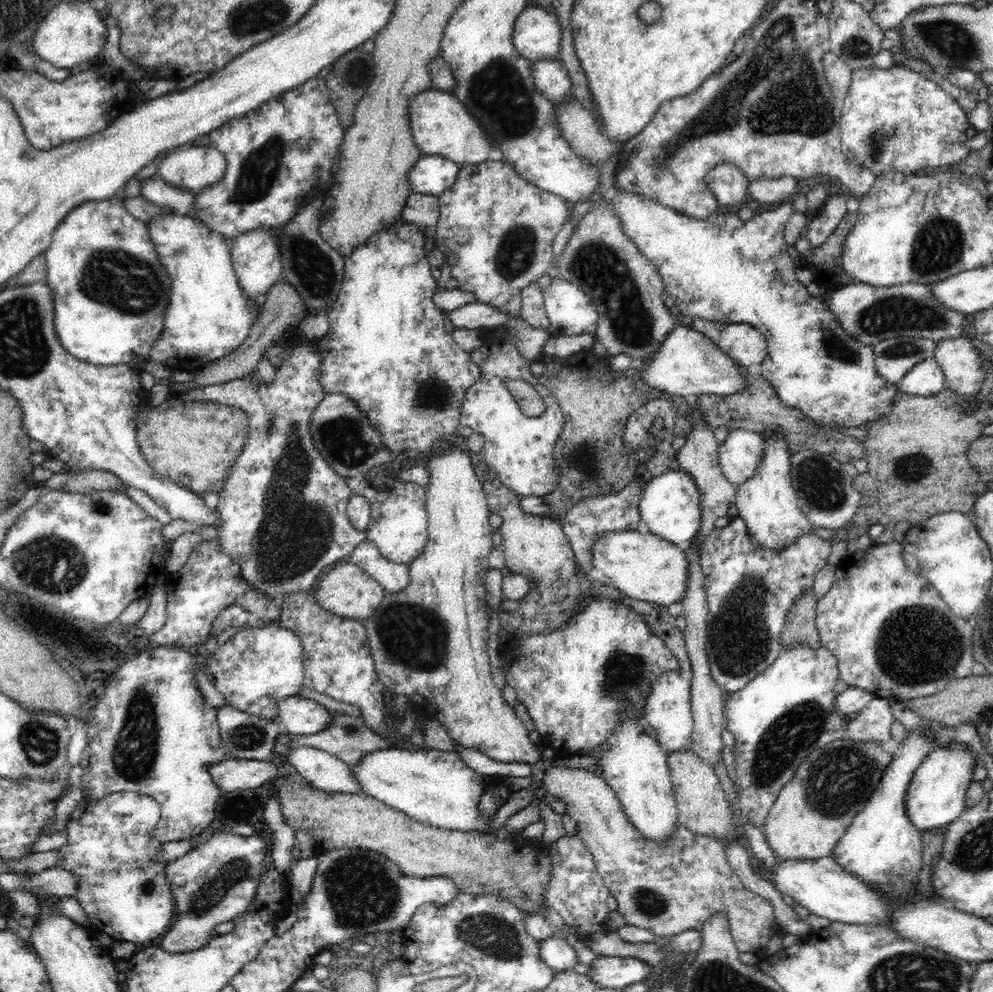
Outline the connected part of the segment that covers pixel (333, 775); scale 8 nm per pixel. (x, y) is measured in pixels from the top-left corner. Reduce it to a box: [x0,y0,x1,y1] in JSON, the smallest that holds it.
[282,747,364,794]

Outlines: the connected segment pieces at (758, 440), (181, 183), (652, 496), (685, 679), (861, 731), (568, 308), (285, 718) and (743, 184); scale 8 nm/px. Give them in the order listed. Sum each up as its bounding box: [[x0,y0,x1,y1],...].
[[718,429,763,488],[157,143,226,195],[639,470,700,546],[644,669,693,754],[845,696,895,745],[543,277,600,335],[276,694,334,735],[705,163,749,209]]

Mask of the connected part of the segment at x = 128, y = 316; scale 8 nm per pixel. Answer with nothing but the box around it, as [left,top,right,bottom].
[43,195,172,366]

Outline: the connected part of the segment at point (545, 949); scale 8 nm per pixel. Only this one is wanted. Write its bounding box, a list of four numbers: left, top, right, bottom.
[539,936,580,972]

